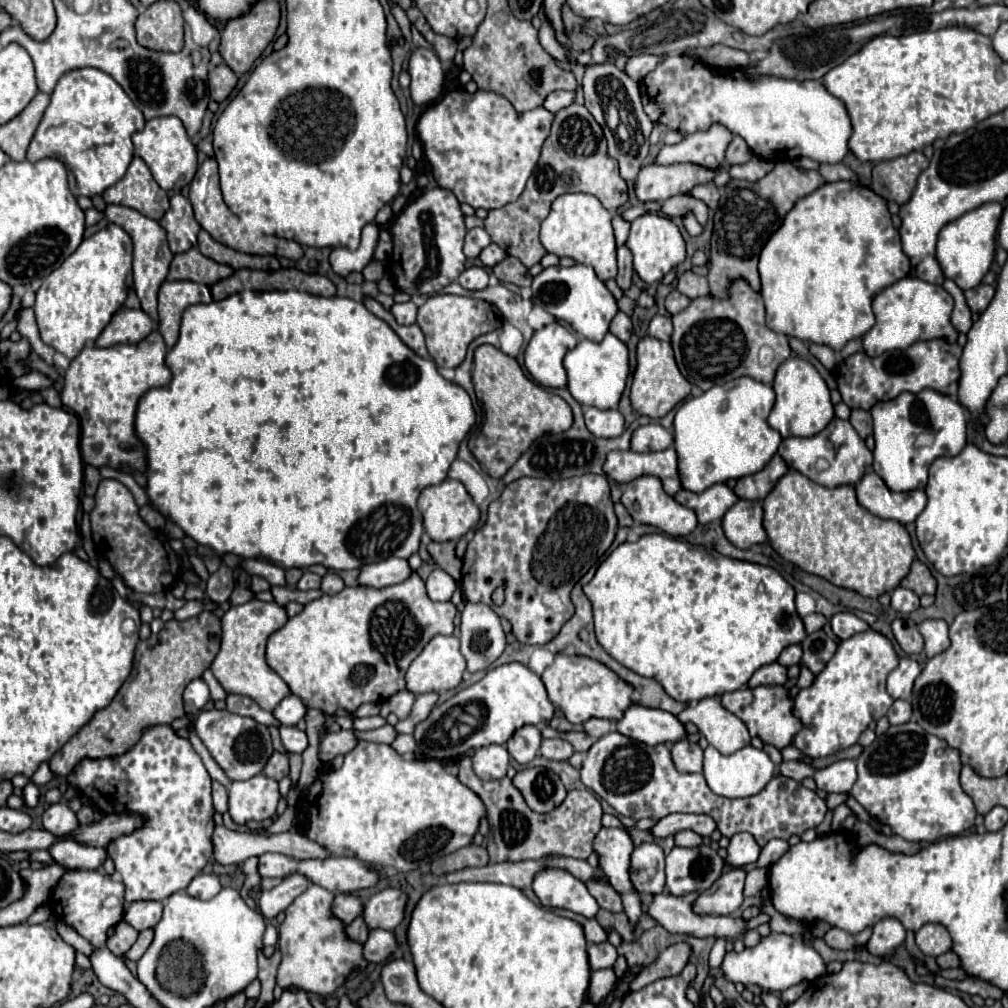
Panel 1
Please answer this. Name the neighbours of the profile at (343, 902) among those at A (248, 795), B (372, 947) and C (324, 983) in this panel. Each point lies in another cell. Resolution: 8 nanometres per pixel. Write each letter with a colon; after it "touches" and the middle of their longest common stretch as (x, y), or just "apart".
A: apart
B: apart
C: touches (335, 914)

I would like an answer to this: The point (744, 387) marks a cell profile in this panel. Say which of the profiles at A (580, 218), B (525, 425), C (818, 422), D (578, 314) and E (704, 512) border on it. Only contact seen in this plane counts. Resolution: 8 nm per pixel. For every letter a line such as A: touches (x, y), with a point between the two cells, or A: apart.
A: apart
B: apart
C: touches (769, 414)
D: apart
E: touches (704, 489)

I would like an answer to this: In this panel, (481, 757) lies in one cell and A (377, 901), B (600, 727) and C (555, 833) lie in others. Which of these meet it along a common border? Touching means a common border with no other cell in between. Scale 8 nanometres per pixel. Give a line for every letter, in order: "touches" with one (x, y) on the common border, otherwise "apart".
A: apart
B: apart
C: touches (479, 777)

